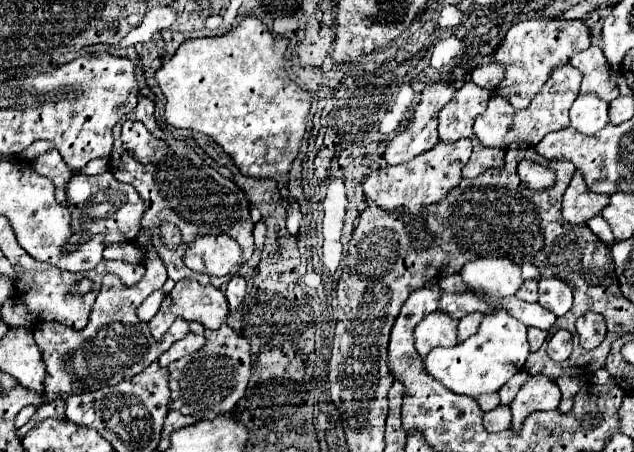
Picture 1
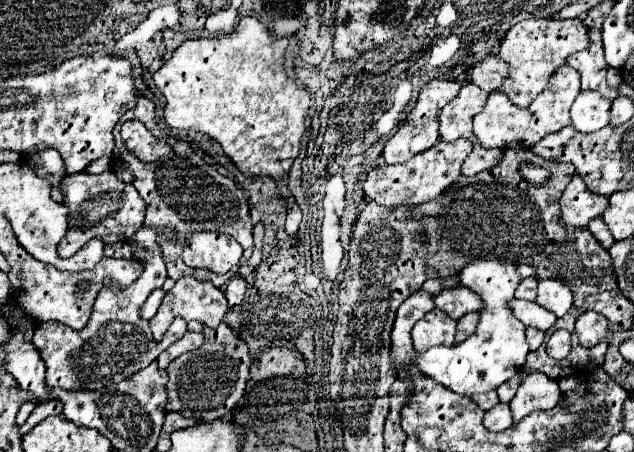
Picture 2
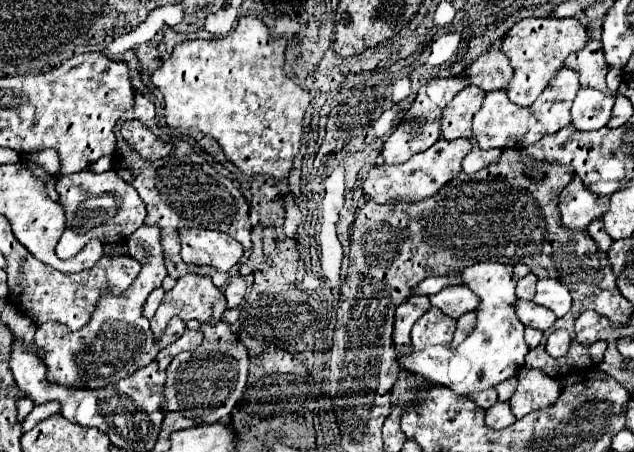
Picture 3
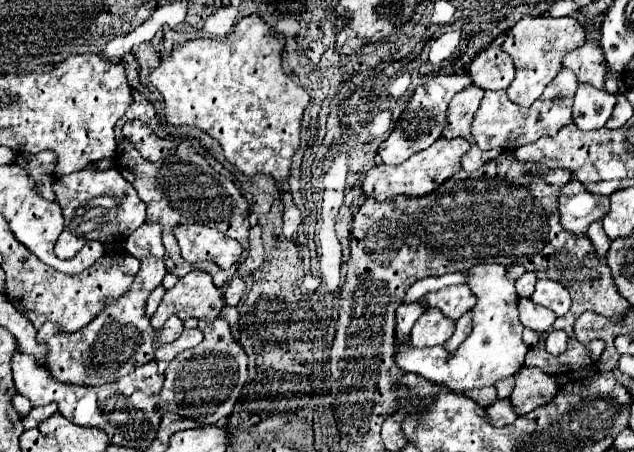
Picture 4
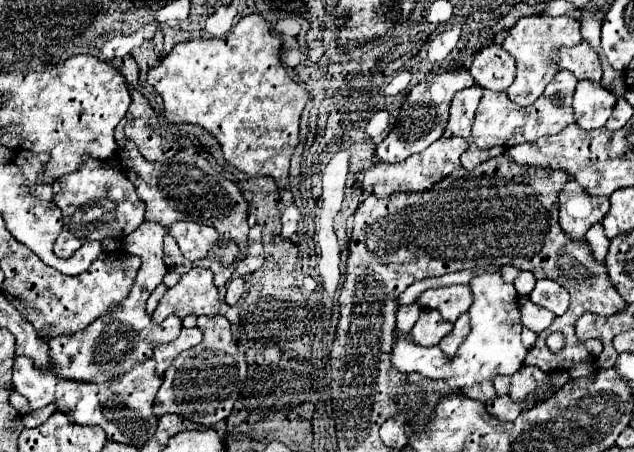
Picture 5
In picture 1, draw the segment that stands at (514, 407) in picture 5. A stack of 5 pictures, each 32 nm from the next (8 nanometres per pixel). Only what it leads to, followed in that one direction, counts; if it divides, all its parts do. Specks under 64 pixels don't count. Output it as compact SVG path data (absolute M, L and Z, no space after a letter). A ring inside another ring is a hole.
M496 406L494 410L484 414L484 428L488 432L502 432L510 428L510 406Z

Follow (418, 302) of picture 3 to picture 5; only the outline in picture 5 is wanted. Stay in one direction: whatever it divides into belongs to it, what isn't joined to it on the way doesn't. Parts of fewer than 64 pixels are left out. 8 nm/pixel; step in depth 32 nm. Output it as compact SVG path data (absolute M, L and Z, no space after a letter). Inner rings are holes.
M410 304L410 306L400 306L396 312L396 328L402 332L410 332L412 326L416 324L418 316L420 316L422 308L418 304Z

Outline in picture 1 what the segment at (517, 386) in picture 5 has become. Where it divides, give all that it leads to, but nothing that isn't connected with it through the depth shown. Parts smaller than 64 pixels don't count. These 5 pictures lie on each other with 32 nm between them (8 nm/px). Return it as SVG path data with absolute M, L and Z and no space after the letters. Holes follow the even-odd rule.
M530 374L510 404L512 428L518 430L524 418L538 410L556 410L560 404L560 388L544 374Z

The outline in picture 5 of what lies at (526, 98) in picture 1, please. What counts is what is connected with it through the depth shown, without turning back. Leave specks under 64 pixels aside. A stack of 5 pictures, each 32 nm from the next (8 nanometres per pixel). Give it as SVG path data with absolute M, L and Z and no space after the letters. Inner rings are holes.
M524 16L512 26L502 42L502 46L516 58L516 80L514 84L506 90L510 100L516 102L518 106L528 106L532 104L548 86L548 82L556 76L558 68L550 62L560 46L576 46L582 42L580 36L580 24L574 16Z

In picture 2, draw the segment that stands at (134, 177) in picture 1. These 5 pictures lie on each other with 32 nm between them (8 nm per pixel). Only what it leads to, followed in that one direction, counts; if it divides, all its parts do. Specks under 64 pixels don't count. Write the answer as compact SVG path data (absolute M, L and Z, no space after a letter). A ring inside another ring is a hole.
M116 138L114 154L112 154L112 172L120 176L120 180L132 184L142 200L146 202L146 218L144 226L152 226L158 230L158 242L162 248L162 256L166 262L178 264L178 278L190 274L190 268L182 262L182 236L186 236L192 230L216 230L230 234L236 238L242 248L242 262L246 262L252 254L252 224L248 214L248 200L244 198L242 190L226 176L218 174L212 166L208 166L188 142L176 142L172 146L172 156L166 160L144 164L138 160L128 148L124 148L122 138ZM164 226L178 226L178 244L174 244L166 232Z

